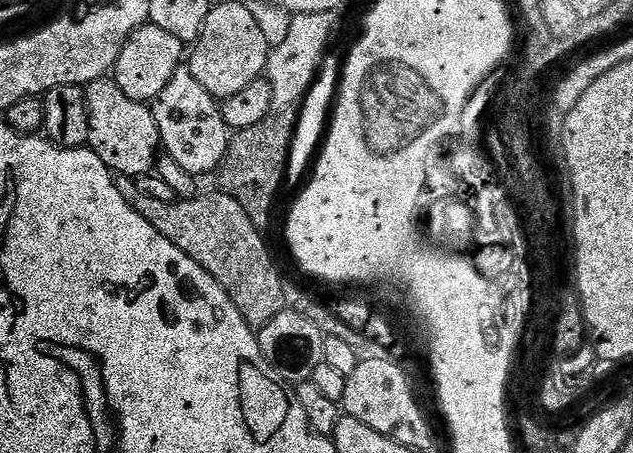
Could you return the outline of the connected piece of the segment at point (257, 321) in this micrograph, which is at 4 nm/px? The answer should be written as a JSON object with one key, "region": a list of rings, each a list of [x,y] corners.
{"region":[[[116,175],[114,185],[134,211],[143,215],[144,219],[156,227],[169,242],[180,247],[194,262],[200,263],[210,275],[217,279],[217,282],[225,288],[226,293],[233,301],[233,305],[240,311],[241,317],[251,329],[257,331],[271,322],[276,315],[285,312],[285,280],[281,279],[280,273],[272,261],[268,247],[260,235],[259,226],[252,223],[251,217],[247,215],[240,203],[232,199],[231,196],[223,193],[215,193],[216,195],[202,193],[193,199],[167,203],[145,195],[144,191],[140,191],[135,178]]]}

